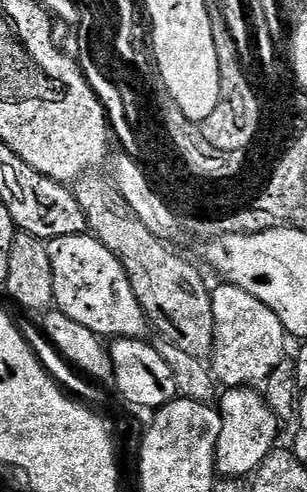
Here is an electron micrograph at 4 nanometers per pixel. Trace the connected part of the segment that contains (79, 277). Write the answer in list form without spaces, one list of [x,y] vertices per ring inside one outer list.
[[[91,233],[50,239],[47,245],[50,270],[54,272],[55,310],[66,313],[70,321],[86,325],[86,329],[108,341],[147,336],[149,317],[135,296],[127,269],[106,245]]]

